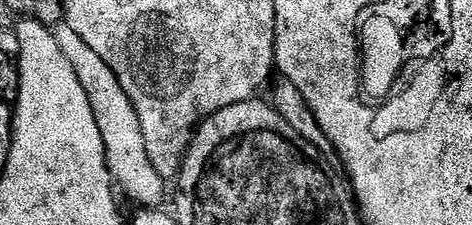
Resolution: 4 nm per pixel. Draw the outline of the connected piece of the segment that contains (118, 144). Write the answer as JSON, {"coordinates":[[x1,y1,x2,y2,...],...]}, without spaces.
{"coordinates":[[60,24,54,27,53,33,57,44,61,46,61,52,65,52,69,64,73,64,73,72,77,72,77,80,81,80,81,88,85,88,89,104,93,104,93,116,97,116,97,128,101,128,101,140,105,140,105,156,112,183,122,193,124,190,133,201,140,202,140,207,162,207,168,183,159,175,157,168,149,164,149,152,145,148,145,136,141,136,137,112,129,96,125,96,117,76,103,63,101,56,89,48,89,44,85,44,85,40,73,32,73,28]]}

